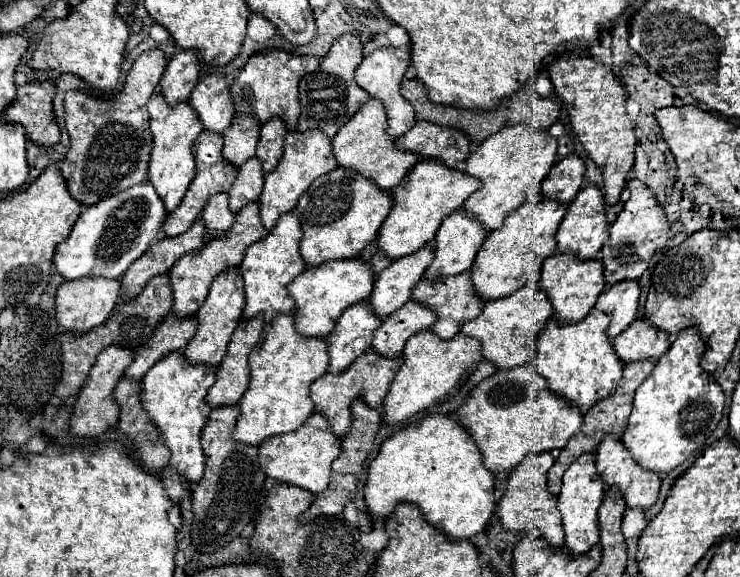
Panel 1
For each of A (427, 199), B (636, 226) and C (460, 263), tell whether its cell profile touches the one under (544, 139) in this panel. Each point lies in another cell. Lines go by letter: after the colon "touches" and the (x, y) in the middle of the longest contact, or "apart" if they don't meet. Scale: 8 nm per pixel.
A: touches (474, 190)
B: apart
C: touches (475, 219)

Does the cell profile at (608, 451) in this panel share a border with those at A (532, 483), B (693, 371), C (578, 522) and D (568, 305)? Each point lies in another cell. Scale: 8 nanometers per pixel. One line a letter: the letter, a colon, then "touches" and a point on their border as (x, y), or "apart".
A: apart
B: touches (636, 460)
C: touches (597, 472)
D: apart

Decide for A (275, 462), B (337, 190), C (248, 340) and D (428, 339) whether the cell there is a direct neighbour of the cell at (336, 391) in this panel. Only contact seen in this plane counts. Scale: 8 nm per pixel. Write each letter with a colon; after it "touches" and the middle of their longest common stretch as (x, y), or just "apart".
A: touches (328, 423)
B: apart
C: apart
D: touches (392, 380)

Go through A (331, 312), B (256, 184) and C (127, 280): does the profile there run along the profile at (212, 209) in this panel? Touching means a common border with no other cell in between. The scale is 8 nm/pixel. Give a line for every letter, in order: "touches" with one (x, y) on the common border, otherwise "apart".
A: apart
B: touches (228, 205)
C: touches (204, 227)

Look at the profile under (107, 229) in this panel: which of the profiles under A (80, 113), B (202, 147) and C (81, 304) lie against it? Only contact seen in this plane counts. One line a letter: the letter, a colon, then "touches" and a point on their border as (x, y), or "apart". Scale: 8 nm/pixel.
A: touches (114, 195)
B: touches (163, 223)
C: touches (92, 276)

